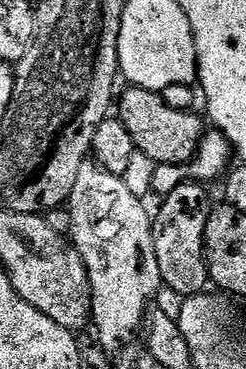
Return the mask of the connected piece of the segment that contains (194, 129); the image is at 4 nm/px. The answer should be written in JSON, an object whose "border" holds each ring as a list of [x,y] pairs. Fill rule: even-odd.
{"border":[[[132,86],[124,89],[123,97],[121,92],[117,100],[117,119],[129,130],[138,155],[155,165],[190,163],[205,135],[202,118],[183,108],[174,108],[167,96],[158,92]]]}

